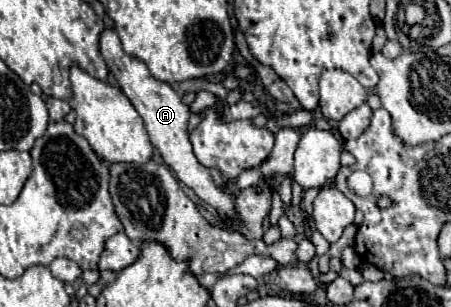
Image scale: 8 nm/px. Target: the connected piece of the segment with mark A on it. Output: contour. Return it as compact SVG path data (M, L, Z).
M105 29L105 33L101 35L101 55L103 55L109 71L115 75L123 93L129 97L129 101L133 103L137 113L143 117L145 129L151 137L151 143L159 149L163 161L173 169L177 179L183 181L187 187L191 187L195 191L195 195L205 205L211 205L213 209L217 209L217 213L221 215L225 225L235 221L239 215L235 211L235 199L231 197L231 193L225 187L227 183L223 179L223 173L219 173L219 169L203 167L193 153L189 133L187 133L187 123L189 123L191 111L189 111L189 105L185 105L181 101L181 95L169 83L155 79L143 61L137 61L135 57L127 55L121 49L119 35L113 29Z

